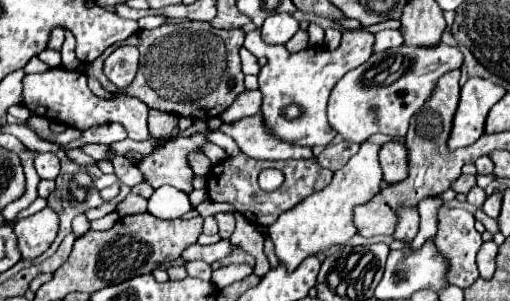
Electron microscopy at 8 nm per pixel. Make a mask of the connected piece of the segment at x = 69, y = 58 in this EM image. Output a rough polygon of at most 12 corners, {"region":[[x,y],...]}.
{"region":[[66,31],[60,53],[62,67],[76,71],[82,63],[74,55],[74,37]]}

